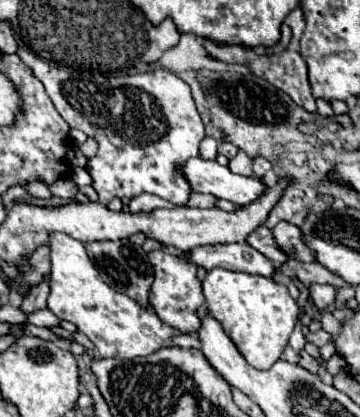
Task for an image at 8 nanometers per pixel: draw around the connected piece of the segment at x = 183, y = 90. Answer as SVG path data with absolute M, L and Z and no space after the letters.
M24 45L18 47L18 57L42 81L60 117L70 127L76 127L84 131L88 137L94 137L98 141L98 153L92 159L88 159L88 165L86 165L92 177L92 187L98 193L98 201L108 205L114 197L132 199L140 193L154 193L170 203L186 205L192 189L180 175L176 175L176 169L188 157L198 155L198 145L204 139L204 125L196 111L190 87L180 77L164 69L156 69L150 73L138 73L138 75L124 75L124 77L78 71L66 65L54 65L54 63L42 61Z

